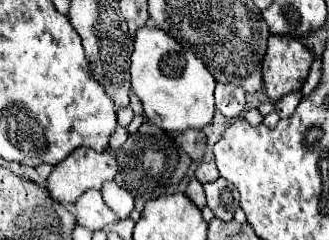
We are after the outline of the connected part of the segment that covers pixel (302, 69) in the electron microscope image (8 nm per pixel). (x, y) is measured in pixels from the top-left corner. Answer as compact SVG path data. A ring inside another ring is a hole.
M271 35L263 59L263 87L271 101L279 101L291 91L299 91L313 63L313 53L297 39Z

